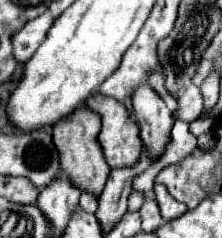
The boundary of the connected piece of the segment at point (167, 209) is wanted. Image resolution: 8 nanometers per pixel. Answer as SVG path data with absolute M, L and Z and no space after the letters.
M156 184L156 186L154 186L154 196L156 196L156 202L158 202L158 206L160 206L160 214L162 214L164 220L174 220L174 218L182 216L182 214L188 210L186 204L174 200L174 198L168 194L168 190L166 190L164 184Z

